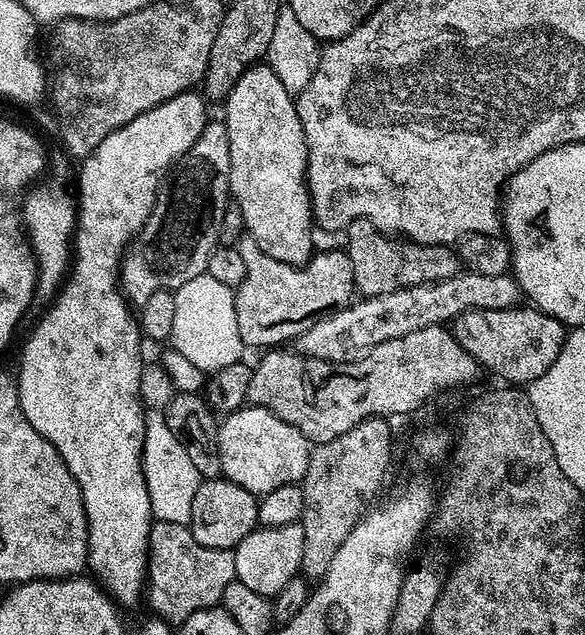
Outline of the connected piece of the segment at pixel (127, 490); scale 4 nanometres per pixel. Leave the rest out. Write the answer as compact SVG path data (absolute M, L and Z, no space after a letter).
M189 89L184 94L178 94L167 102L162 102L153 108L149 108L149 112L129 120L129 124L109 132L109 136L105 136L105 140L101 140L101 144L97 144L97 148L93 148L93 152L82 159L80 166L83 167L79 170L79 178L77 174L79 219L75 221L73 257L67 281L64 282L63 289L55 297L55 301L43 313L43 317L36 322L34 328L26 335L27 343L24 344L23 355L19 358L17 385L21 412L25 412L25 420L29 420L29 424L33 424L33 428L37 432L41 432L41 436L45 436L45 440L49 440L49 444L53 444L53 448L57 448L61 460L65 460L69 472L77 480L77 484L81 488L83 503L85 504L87 531L89 532L87 565L99 585L123 608L137 605L145 594L147 549L149 548L149 532L151 531L153 515L149 504L149 488L145 484L145 476L143 475L143 437L145 436L148 419L146 417L143 418L143 402L139 399L139 393L143 390L143 345L145 345L145 339L139 329L138 317L133 313L127 299L123 297L123 291L119 284L119 267L123 265L123 255L127 253L127 247L135 241L135 235L139 233L139 229L143 227L149 212L153 208L160 182L166 178L168 170L185 156L185 152L189 152L189 148L193 148L193 144L197 144L197 136L201 136L201 132L207 126L209 115L207 115L206 105L208 106L208 103L202 93Z

